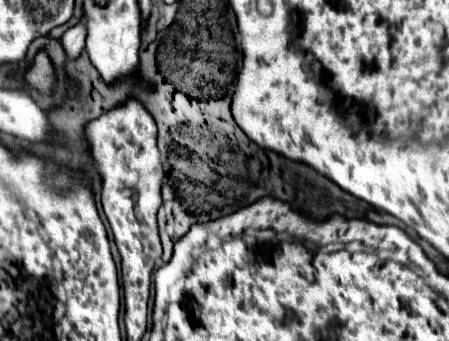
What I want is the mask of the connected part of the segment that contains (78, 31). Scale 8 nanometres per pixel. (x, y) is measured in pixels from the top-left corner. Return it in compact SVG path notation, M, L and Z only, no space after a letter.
M82 18L80 24L66 30L66 34L62 36L62 48L68 60L76 60L80 56L80 52L84 50L84 40L86 40L86 34L84 34L84 18Z

